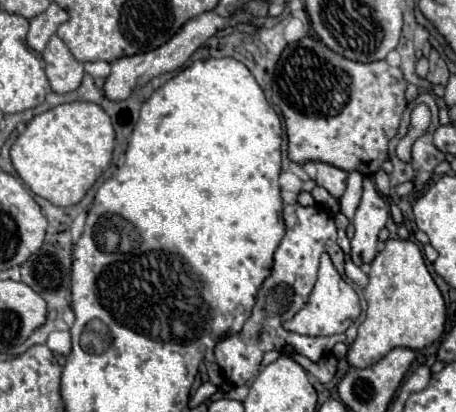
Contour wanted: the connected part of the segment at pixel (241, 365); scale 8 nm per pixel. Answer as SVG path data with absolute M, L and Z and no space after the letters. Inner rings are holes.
M292 204L292 206L284 206L284 222L286 222L286 234L282 238L282 242L278 244L276 252L274 252L274 266L270 276L262 282L258 294L256 294L256 304L252 308L252 316L246 320L244 328L240 334L232 334L222 338L216 348L216 362L220 366L224 376L234 384L234 386L242 386L254 380L254 376L260 370L260 362L264 352L268 350L282 350L284 346L292 346L298 354L310 358L312 362L320 360L322 356L328 356L334 348L336 342L344 342L350 344L356 336L354 330L348 330L344 334L336 334L336 336L302 336L302 334L294 334L282 328L282 322L294 318L294 314L306 306L308 296L316 284L316 274L318 274L318 260L322 254L330 254L332 262L336 268L344 268L344 252L340 250L340 246L336 244L336 224L332 220L332 216L318 208L318 206L310 206L304 208L300 204Z

